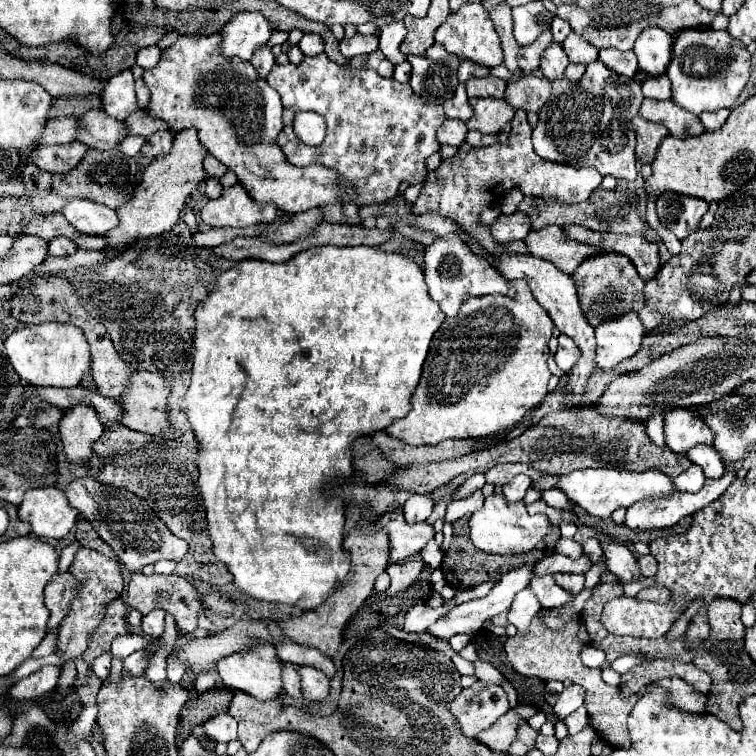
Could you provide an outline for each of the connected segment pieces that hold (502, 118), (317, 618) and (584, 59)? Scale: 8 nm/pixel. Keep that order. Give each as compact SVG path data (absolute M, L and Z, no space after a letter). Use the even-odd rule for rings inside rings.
M469 98L475 116L467 122L469 130L479 130L481 134L497 134L507 128L513 120L515 110L505 98Z
M365 522L363 526L355 526L347 538L343 540L343 548L351 556L351 570L345 576L345 582L317 608L313 610L303 610L301 616L289 616L283 622L279 622L279 628L285 638L293 640L295 644L301 646L311 646L317 648L321 654L327 658L335 658L339 644L341 644L341 630L347 624L347 620L359 610L359 606L367 600L367 596L373 590L373 582L379 574L387 570L387 560L389 560L389 538L383 530L373 530L371 522Z
M571 32L565 38L563 50L569 56L569 62L575 62L575 64L589 64L589 62L597 60L597 48L591 46L585 38L577 36L575 32Z

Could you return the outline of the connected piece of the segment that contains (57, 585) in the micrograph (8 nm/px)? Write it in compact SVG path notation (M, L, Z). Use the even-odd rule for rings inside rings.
M69 572L55 574L53 580L45 586L45 606L51 610L51 618L47 622L49 632L61 626L63 618L71 610L71 602L79 594L79 588L81 588L81 582Z

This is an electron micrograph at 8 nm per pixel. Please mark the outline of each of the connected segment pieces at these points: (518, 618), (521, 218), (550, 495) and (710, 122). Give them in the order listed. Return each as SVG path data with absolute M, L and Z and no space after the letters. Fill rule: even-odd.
M525 588L521 590L511 608L509 608L509 614L507 614L507 620L509 624L513 624L521 634L527 634L529 632L529 624L533 620L533 616L537 616L537 612L541 610L541 604L537 600L537 596L533 594L531 588Z
M513 212L509 216L501 214L493 226L491 226L491 234L499 244L507 244L511 240L523 240L531 230L531 222L529 222L529 214L527 212Z
M549 489L541 494L543 501L554 508L573 511L567 496L559 489Z
M721 108L721 110L715 110L715 112L703 112L699 118L701 118L701 122L707 130L717 130L725 124L729 112L731 112L729 108Z

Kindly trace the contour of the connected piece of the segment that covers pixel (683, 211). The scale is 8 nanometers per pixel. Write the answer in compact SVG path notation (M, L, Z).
M663 192L657 196L657 216L665 228L669 228L679 240L683 240L689 232L695 232L701 216L707 212L709 204L701 198Z

